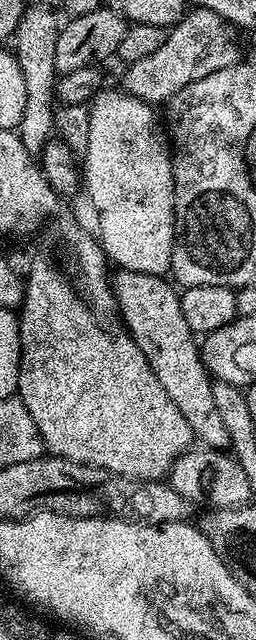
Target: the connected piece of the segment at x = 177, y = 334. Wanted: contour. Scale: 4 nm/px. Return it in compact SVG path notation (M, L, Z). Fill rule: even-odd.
M116 269L110 283L114 305L119 305L119 314L127 325L124 326L126 333L131 335L137 348L141 348L145 360L149 360L149 368L153 368L157 384L165 388L165 396L177 404L181 416L185 416L185 424L189 424L192 435L198 441L200 438L204 447L226 451L231 437L213 401L213 379L203 367L200 343L189 324L185 324L179 303L180 291L166 277L132 270Z

